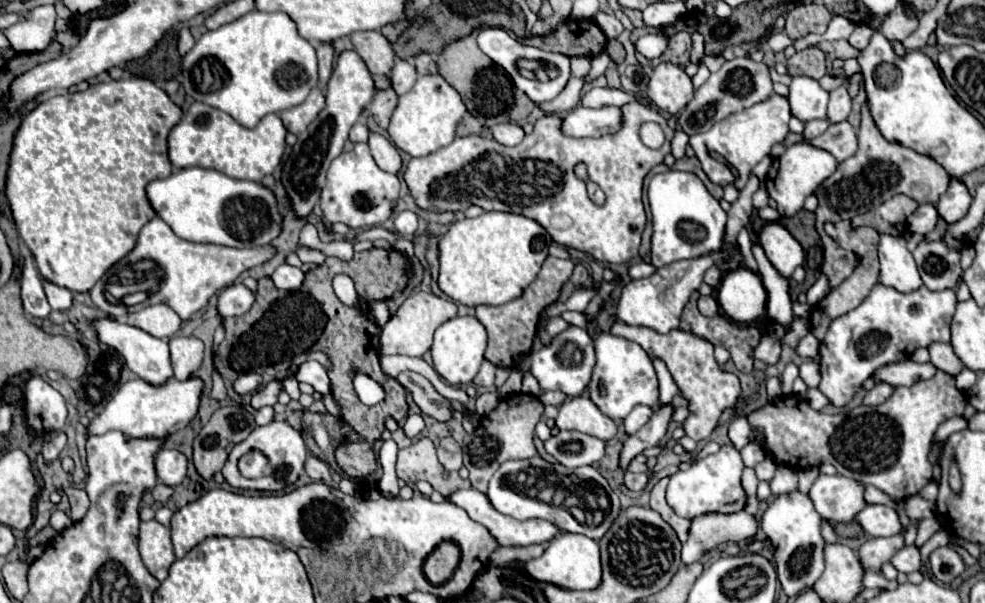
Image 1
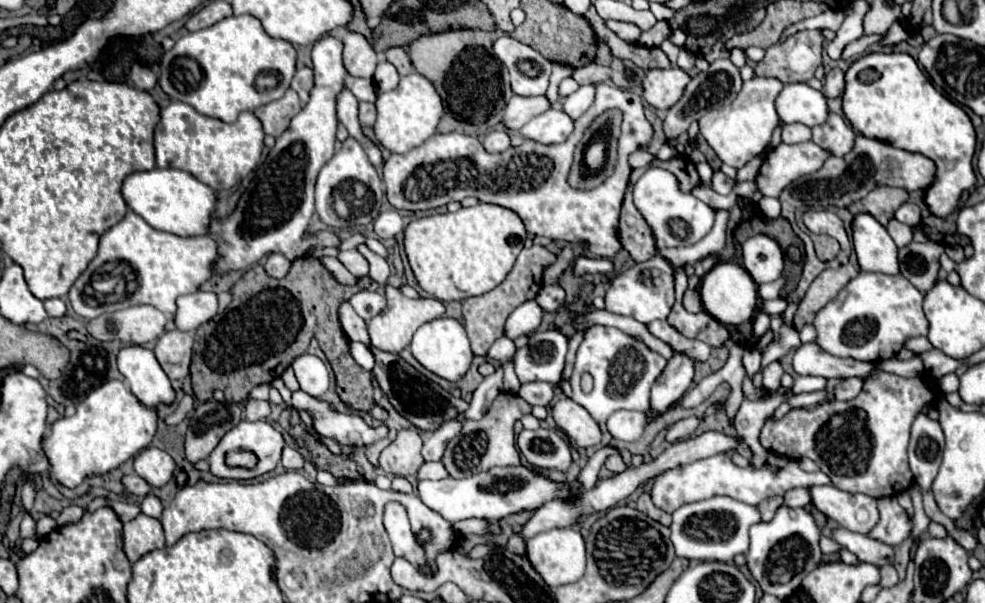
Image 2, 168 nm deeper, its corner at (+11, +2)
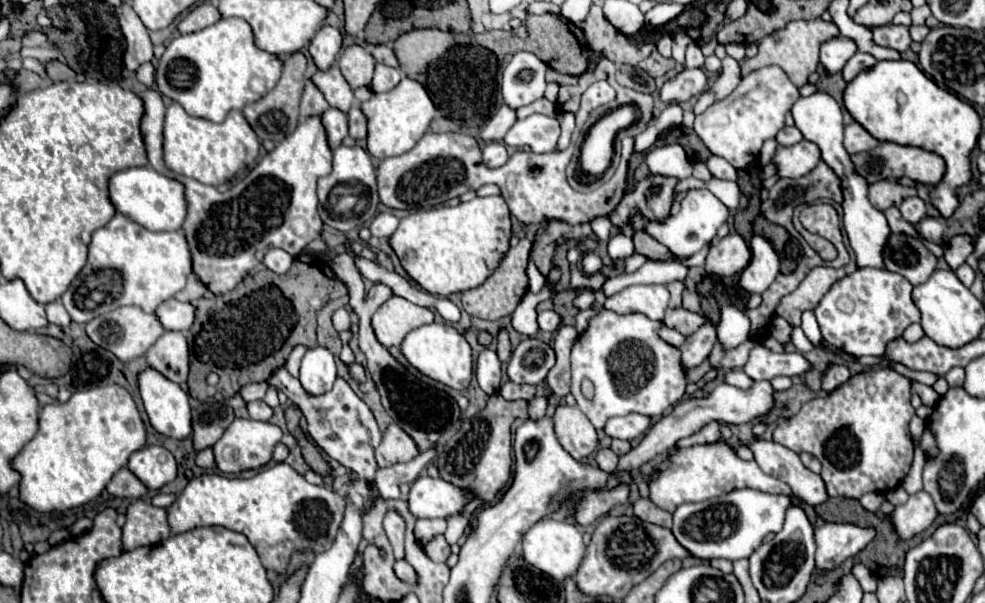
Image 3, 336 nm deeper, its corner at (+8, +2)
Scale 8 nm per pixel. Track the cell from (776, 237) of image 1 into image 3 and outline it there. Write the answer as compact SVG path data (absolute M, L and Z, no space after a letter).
M753 236L749 242L751 260L741 272L737 288L743 294L763 294L779 274L779 258L763 236Z

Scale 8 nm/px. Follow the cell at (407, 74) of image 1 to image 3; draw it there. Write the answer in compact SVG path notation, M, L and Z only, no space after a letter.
M377 64L375 66L375 76L371 82L371 90L373 92L389 92L391 88L395 88L401 80L401 72L397 68L385 66L385 64Z

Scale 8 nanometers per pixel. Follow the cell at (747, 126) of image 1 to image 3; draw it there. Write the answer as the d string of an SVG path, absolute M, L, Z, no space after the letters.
M767 66L741 78L737 88L723 100L711 104L703 114L695 116L693 130L711 150L711 154L725 158L733 168L745 168L759 158L761 144L785 126L785 114L797 102L799 90L791 84L779 66Z

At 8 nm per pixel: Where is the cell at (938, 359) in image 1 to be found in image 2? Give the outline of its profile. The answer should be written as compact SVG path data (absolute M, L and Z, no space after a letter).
M916 336L916 338L910 338L910 340L906 342L906 348L912 350L914 354L924 354L926 350L932 350L934 346L930 344L930 340L928 340L926 336Z

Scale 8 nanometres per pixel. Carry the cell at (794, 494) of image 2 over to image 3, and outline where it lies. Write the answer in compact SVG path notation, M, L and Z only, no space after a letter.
M743 488L725 496L711 498L695 504L681 504L673 512L673 534L677 542L701 560L749 558L769 532L779 532L783 526L785 510L791 504L789 496L773 496L759 490Z

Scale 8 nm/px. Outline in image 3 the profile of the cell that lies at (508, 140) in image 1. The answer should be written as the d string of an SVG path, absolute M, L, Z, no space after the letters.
M501 142L485 144L485 148L483 148L483 162L485 162L485 166L497 168L497 166L503 166L507 160L509 160L509 156L507 156L507 150L505 150L505 146Z

